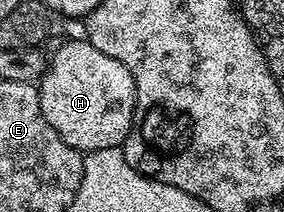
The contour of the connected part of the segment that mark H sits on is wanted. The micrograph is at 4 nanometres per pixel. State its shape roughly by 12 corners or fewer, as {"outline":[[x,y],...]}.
{"outline":[[71,39],[50,52],[41,113],[65,145],[119,147],[135,117],[121,61]]}

